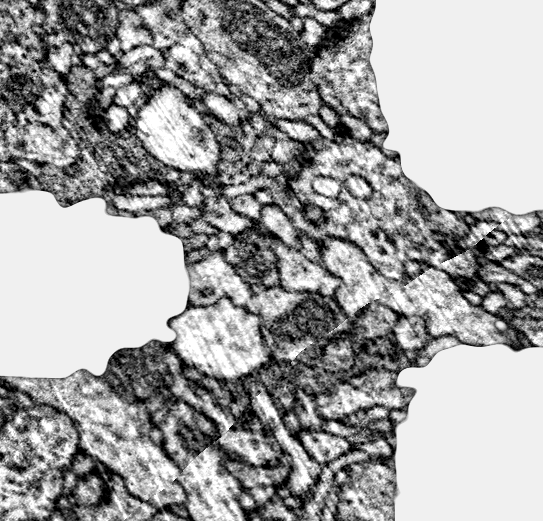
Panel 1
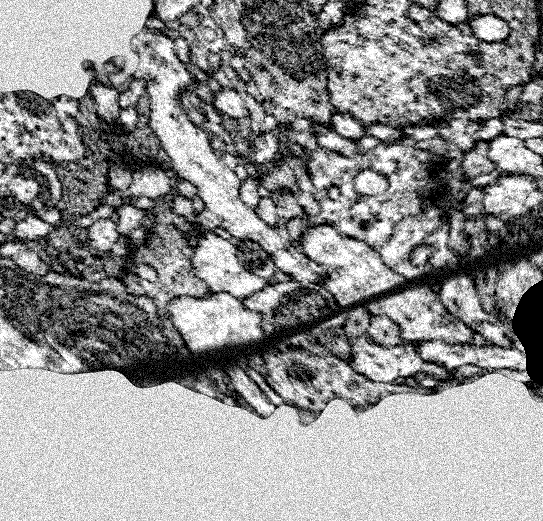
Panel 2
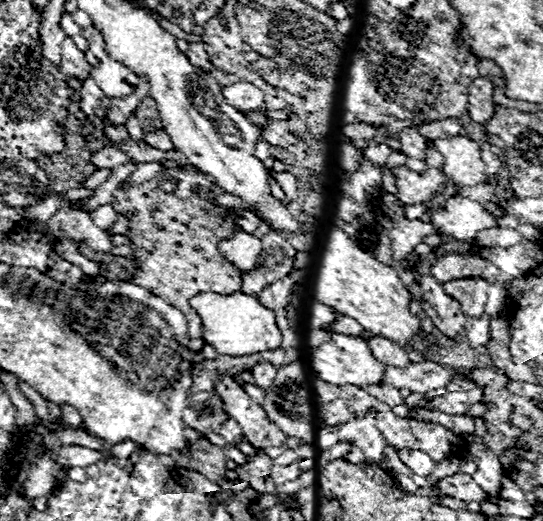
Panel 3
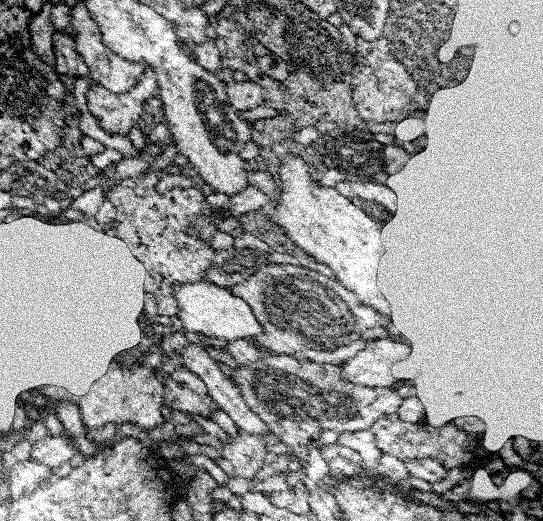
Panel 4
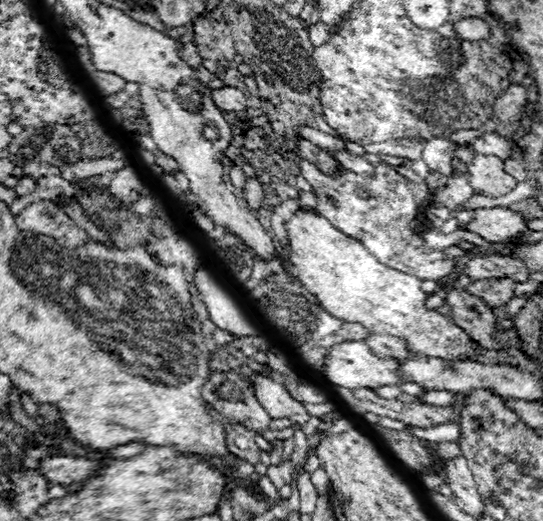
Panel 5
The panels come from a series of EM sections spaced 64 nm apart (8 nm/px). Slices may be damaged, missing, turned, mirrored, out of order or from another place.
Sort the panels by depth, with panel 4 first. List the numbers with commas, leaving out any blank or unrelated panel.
4, 3, 5, 2, 1

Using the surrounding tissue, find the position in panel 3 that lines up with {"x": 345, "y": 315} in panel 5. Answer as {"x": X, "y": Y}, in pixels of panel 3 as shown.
{"x": 338, "y": 310}

